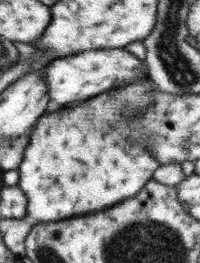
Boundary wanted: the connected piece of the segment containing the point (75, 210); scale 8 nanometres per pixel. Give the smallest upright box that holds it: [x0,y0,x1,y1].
[17,76,161,226]

